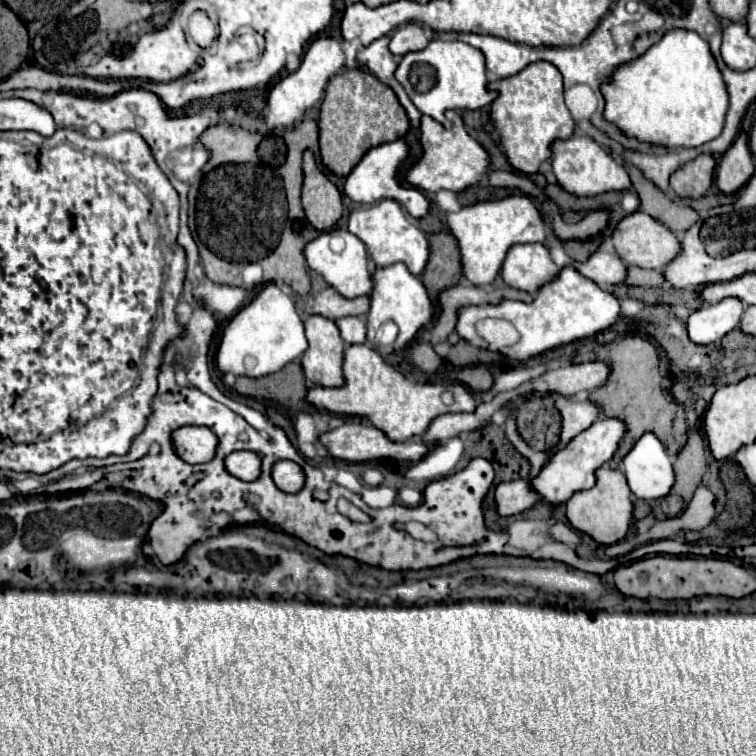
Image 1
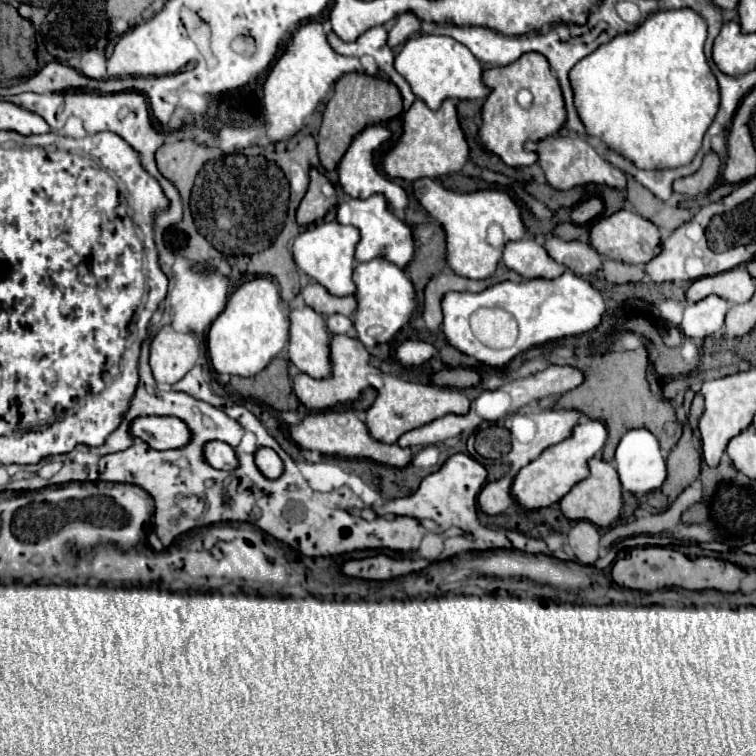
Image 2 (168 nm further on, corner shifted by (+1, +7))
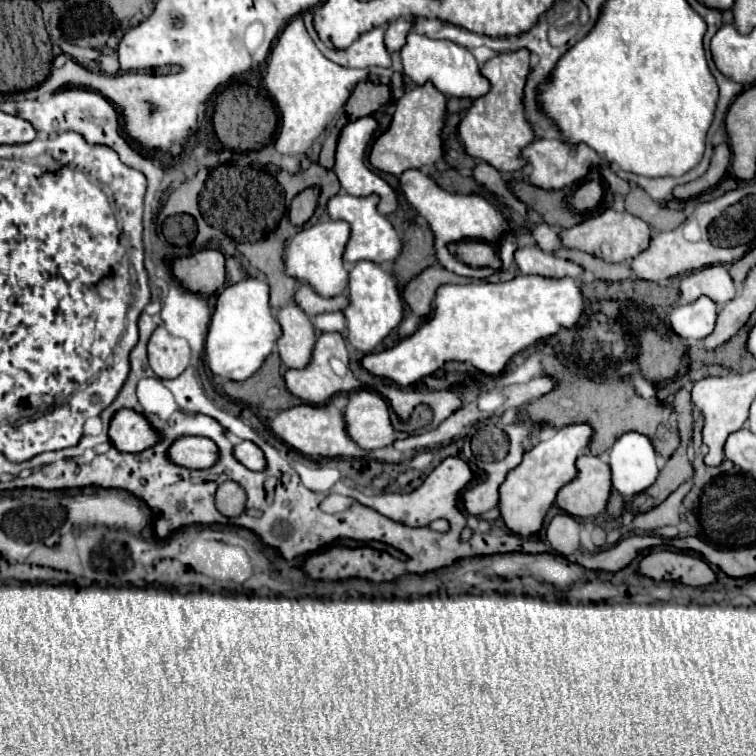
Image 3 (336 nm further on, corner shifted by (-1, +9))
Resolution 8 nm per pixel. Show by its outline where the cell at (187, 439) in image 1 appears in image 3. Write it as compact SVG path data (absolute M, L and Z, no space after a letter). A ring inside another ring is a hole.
M120 409L110 423L110 441L122 453L140 453L160 441L150 421L132 409Z

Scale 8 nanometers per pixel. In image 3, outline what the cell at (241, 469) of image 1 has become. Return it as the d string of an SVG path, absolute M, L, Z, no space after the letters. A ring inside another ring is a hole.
M180 437L170 447L170 459L186 469L208 469L216 463L218 445L208 437Z

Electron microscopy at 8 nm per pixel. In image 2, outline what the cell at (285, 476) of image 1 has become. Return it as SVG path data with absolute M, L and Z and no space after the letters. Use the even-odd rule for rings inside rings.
M258 447L258 451L254 453L254 463L268 479L278 479L278 475L282 475L282 459L278 459L274 449Z

